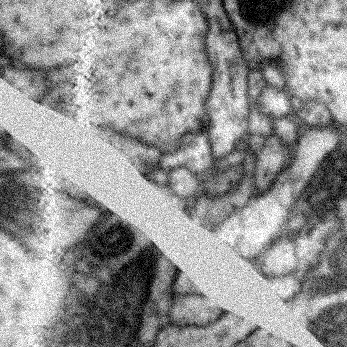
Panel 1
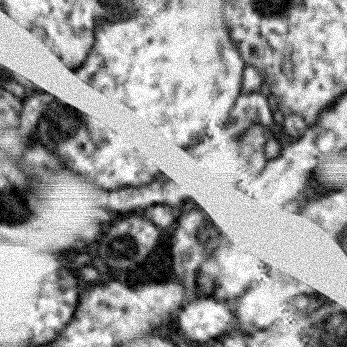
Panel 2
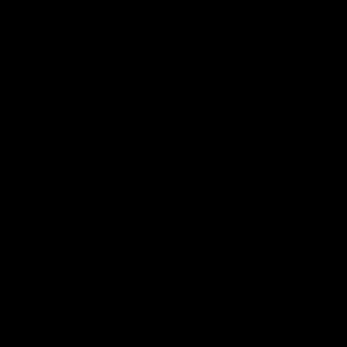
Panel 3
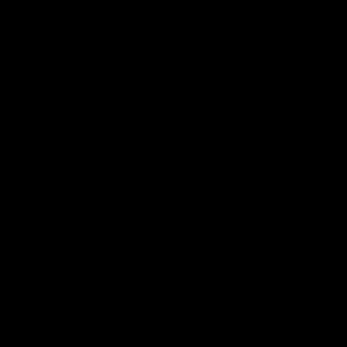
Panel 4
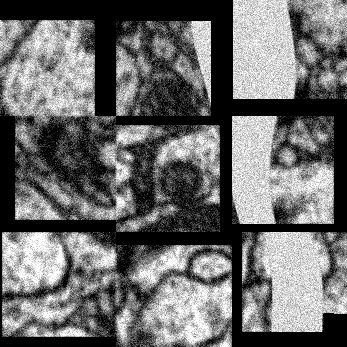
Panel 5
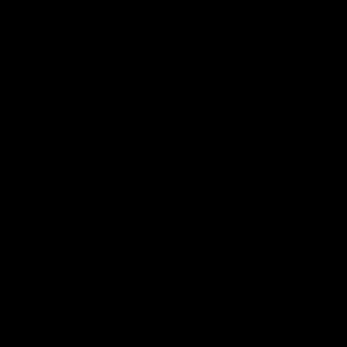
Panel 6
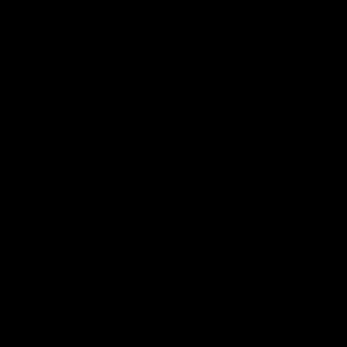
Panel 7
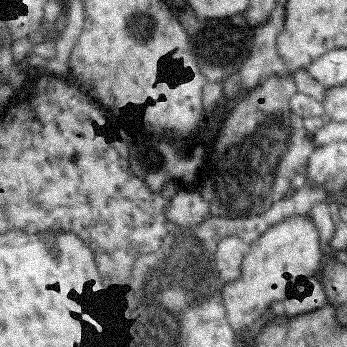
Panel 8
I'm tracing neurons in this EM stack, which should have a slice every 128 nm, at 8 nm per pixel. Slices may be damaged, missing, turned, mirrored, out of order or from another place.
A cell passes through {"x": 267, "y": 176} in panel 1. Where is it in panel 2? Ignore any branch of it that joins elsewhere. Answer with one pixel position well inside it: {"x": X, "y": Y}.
{"x": 253, "y": 141}

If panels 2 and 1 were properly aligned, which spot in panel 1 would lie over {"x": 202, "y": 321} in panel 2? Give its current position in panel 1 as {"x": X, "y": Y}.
{"x": 192, "y": 307}

